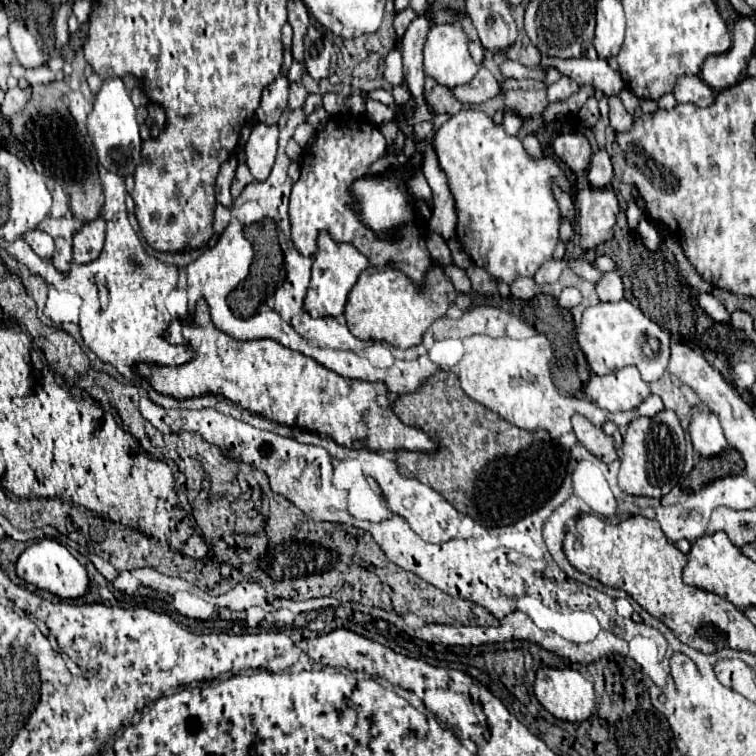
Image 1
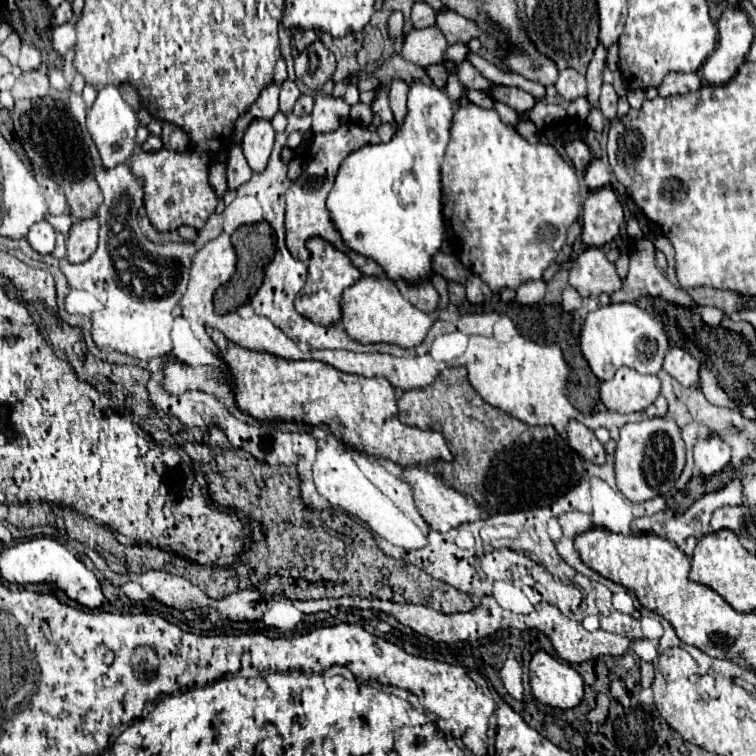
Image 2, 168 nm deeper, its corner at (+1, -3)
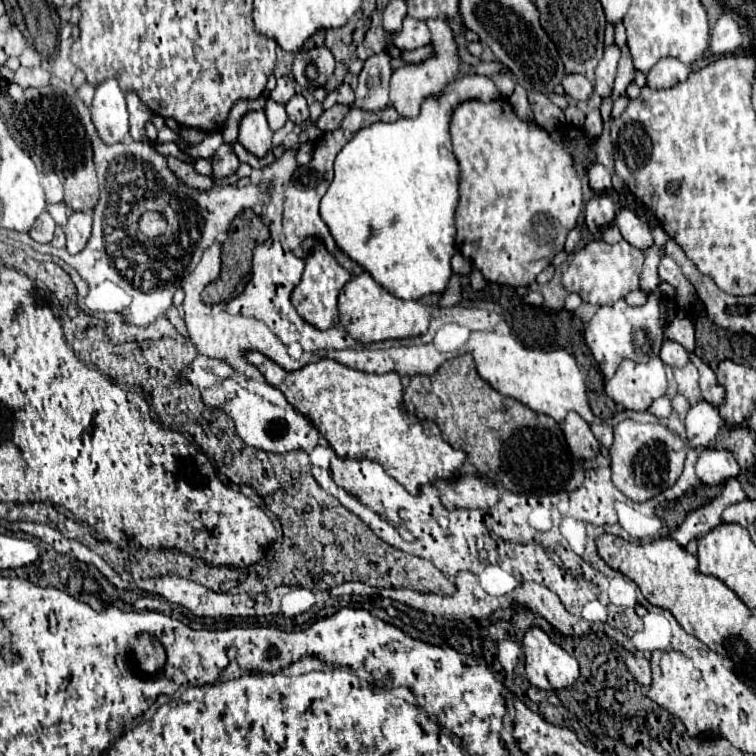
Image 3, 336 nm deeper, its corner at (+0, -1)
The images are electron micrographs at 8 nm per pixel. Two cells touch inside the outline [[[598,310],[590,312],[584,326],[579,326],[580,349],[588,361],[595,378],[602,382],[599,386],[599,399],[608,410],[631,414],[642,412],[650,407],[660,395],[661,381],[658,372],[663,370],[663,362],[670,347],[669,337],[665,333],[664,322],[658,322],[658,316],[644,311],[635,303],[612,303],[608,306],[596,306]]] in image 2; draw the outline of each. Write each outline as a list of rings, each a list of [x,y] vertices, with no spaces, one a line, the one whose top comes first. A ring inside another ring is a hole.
[[[635,303],[596,307],[598,310],[588,314],[584,326],[579,326],[580,349],[595,378],[600,382],[611,380],[622,366],[634,368],[640,374],[658,375],[663,370],[664,358],[670,347],[664,322],[658,322],[658,316],[644,311]]]
[[[626,366],[618,368],[611,380],[601,382],[599,399],[608,410],[620,414],[642,412],[660,395],[661,381],[658,375],[640,374]]]

